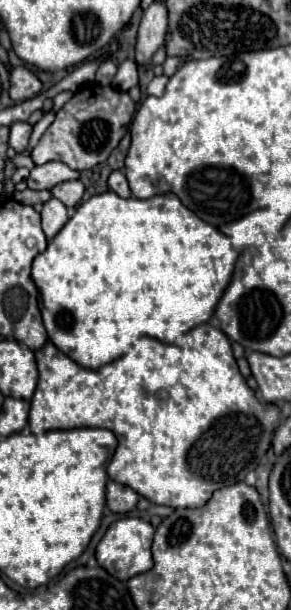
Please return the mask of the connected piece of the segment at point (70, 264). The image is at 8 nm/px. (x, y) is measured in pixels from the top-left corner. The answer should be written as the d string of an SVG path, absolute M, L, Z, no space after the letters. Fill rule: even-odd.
M103 192L103 194L91 196L89 200L85 200L77 206L77 212L59 230L59 234L47 244L45 252L37 254L37 258L33 260L31 278L37 284L37 290L39 290L39 296L41 296L39 310L41 310L43 324L45 324L45 330L49 334L49 340L57 348L61 348L61 352L65 352L71 360L75 360L79 366L95 370L95 368L101 368L103 364L109 364L115 358L123 356L129 350L131 342L139 336L151 336L151 338L157 338L161 342L173 344L187 330L195 328L197 324L207 322L213 316L215 306L217 306L225 286L231 280L237 256L239 256L239 250L233 246L231 238L221 234L217 228L203 222L201 218L197 218L191 210L187 210L181 204L181 200L175 194L163 194L163 196L153 196L153 198L147 198L147 200L139 200L139 198L119 198L115 192Z

